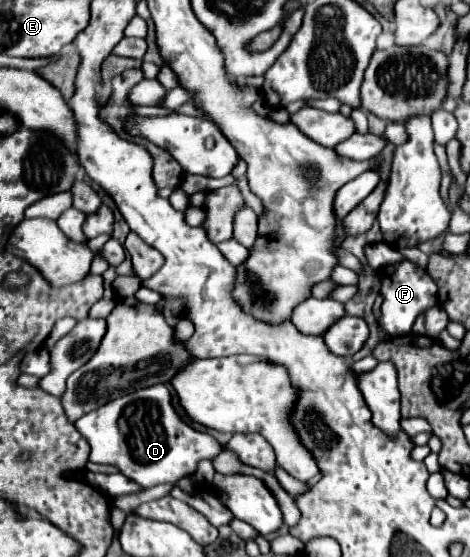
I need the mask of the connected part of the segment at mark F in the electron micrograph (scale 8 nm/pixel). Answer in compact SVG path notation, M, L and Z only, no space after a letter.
M408 260L382 268L380 278L382 278L382 296L384 296L384 302L380 306L380 326L388 336L410 334L418 314L424 314L428 308L438 304L434 280L428 276L428 272L424 268L420 268Z

